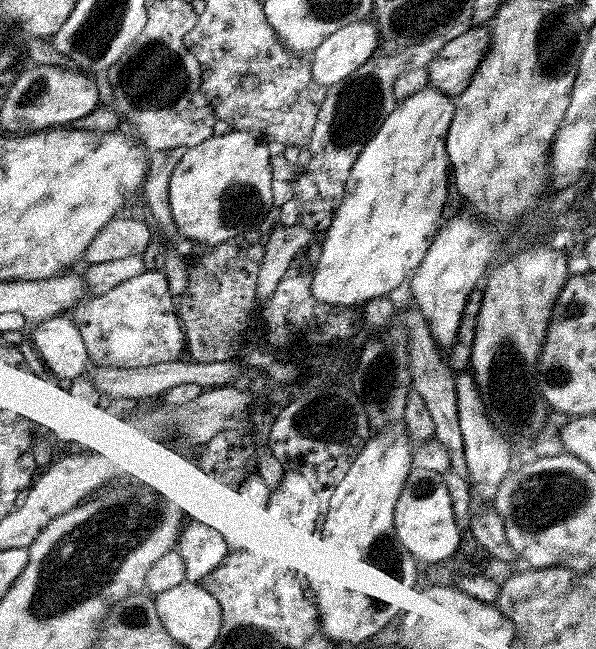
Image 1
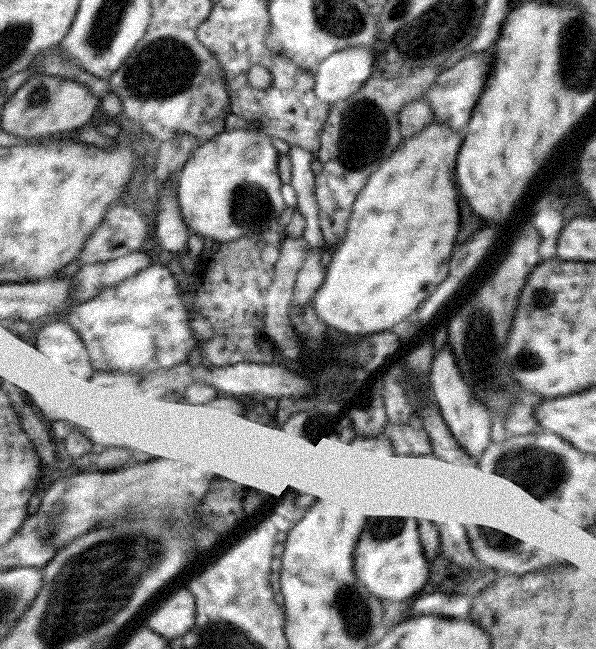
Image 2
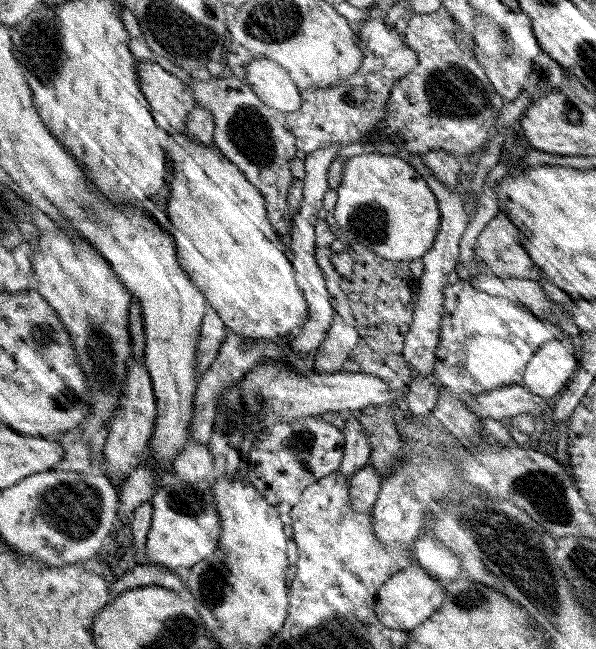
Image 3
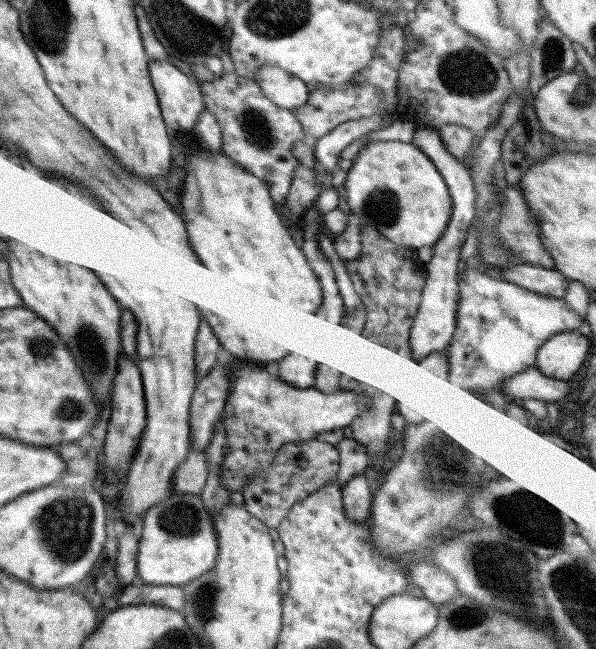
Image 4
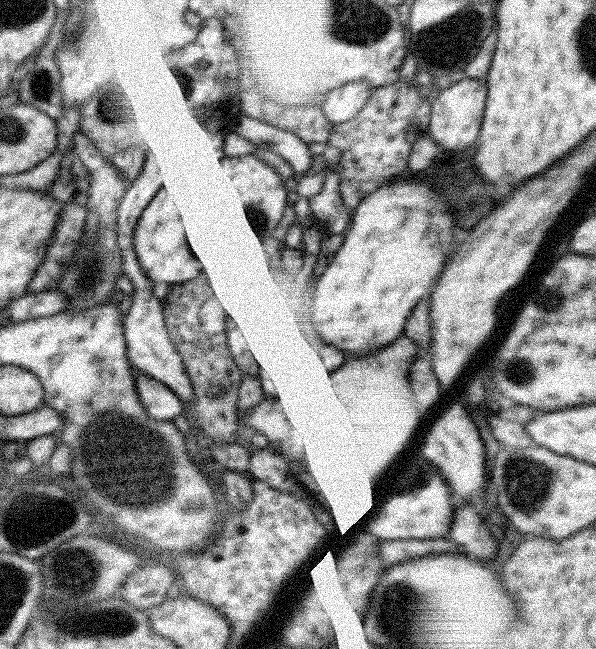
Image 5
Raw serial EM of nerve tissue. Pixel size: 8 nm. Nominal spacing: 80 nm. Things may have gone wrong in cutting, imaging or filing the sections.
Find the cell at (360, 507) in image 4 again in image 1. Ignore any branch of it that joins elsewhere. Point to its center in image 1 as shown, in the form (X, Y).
(255, 492)

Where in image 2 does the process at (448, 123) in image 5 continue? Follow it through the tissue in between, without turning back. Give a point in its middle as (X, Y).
(454, 97)

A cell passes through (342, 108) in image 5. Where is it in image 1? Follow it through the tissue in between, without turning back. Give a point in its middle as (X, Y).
(350, 48)

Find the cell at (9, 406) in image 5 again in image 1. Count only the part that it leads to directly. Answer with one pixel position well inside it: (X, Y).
(61, 341)

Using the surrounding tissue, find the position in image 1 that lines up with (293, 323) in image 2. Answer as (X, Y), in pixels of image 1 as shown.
(280, 311)

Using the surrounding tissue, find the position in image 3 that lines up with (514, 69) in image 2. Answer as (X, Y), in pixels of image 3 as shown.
(108, 73)

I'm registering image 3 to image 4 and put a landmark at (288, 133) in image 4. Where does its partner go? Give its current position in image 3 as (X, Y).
(283, 141)

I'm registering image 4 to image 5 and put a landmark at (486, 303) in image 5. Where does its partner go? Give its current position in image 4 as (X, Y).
(151, 314)

